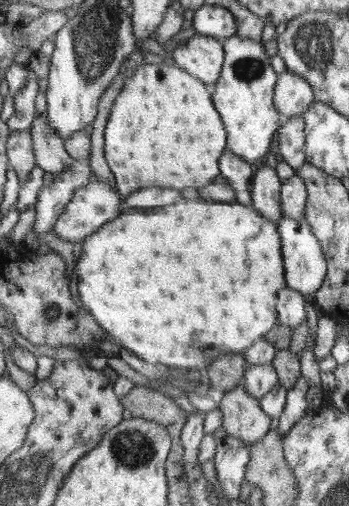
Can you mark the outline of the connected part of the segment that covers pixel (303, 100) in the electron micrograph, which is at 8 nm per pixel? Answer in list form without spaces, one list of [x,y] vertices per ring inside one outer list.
[[[285,70],[279,75],[275,87],[275,106],[284,120],[304,115],[314,100],[315,92],[309,80],[291,70]]]

